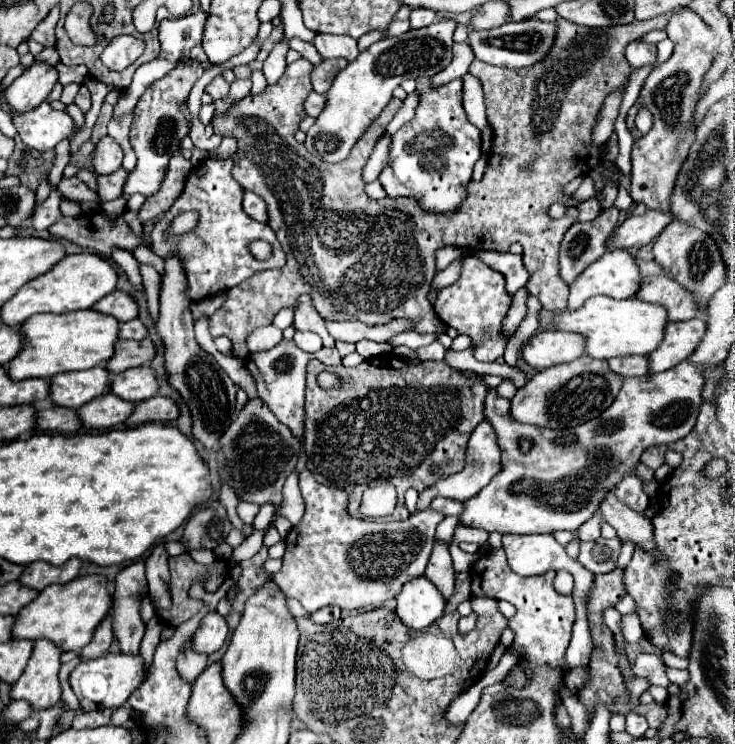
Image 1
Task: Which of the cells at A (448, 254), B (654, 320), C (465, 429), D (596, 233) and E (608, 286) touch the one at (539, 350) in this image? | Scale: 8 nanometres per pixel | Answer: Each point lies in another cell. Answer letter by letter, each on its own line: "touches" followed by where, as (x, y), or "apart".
A: apart
B: touches (572, 333)
C: apart
D: apart
E: apart

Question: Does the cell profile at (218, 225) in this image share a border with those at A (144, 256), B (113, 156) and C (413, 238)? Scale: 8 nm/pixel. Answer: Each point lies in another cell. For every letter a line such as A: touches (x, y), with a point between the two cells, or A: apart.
A: touches (155, 252)
B: apart
C: touches (269, 268)

